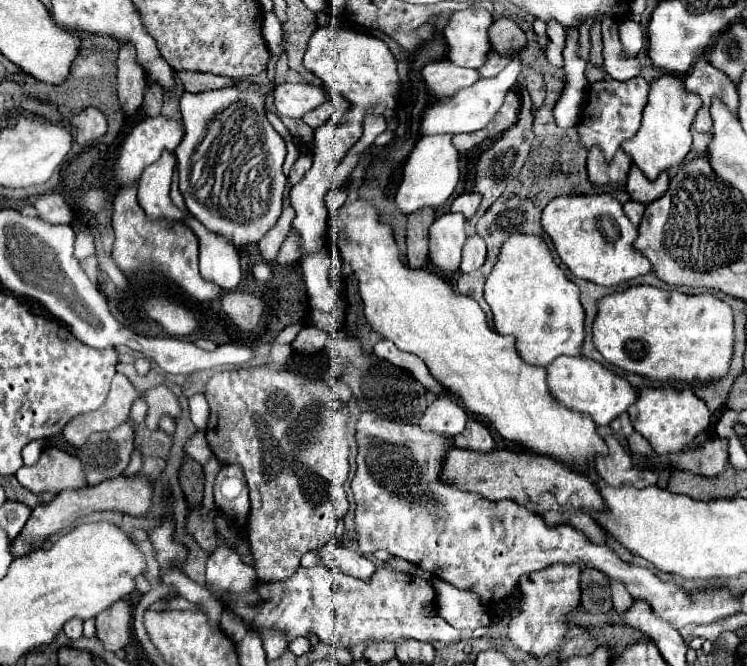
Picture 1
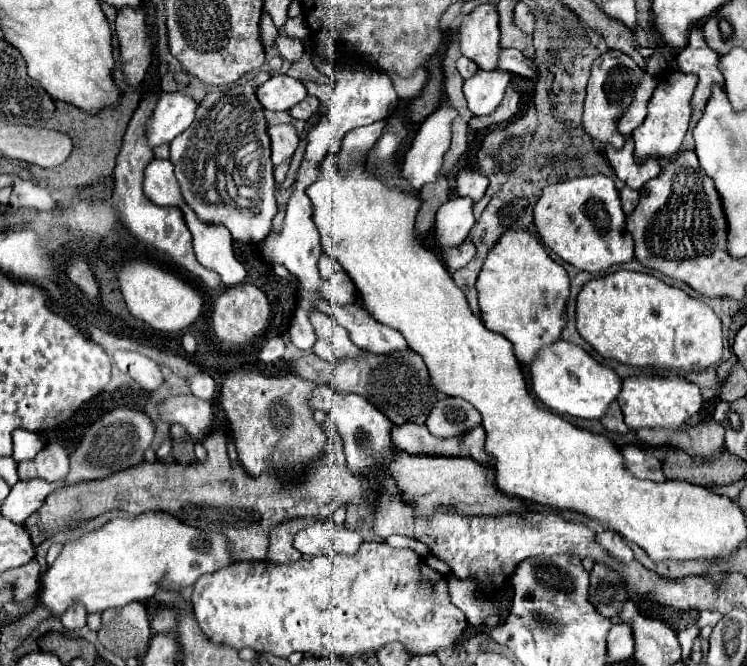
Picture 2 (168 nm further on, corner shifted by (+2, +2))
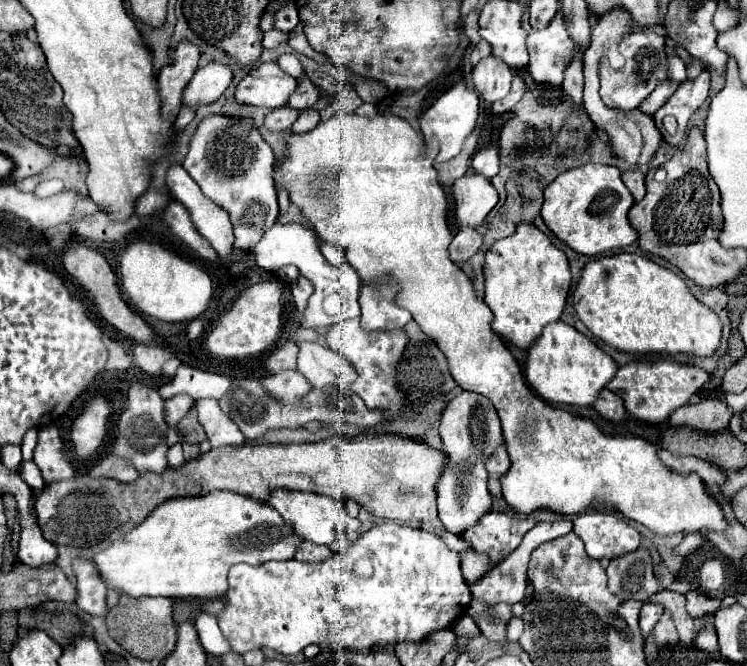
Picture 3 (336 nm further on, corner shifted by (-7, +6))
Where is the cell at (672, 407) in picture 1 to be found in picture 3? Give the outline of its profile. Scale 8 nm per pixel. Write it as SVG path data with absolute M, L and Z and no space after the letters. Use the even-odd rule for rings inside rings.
M673 361L629 363L619 367L617 375L613 377L613 383L609 383L609 389L625 401L625 409L633 419L657 425L657 423L665 423L675 409L687 405L689 399L707 381L709 375L701 367L693 367L693 365L679 365Z

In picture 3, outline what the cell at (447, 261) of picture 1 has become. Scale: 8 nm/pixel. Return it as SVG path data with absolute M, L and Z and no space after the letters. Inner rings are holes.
M467 173L453 185L455 219L459 225L479 229L487 213L497 205L495 187L477 173Z

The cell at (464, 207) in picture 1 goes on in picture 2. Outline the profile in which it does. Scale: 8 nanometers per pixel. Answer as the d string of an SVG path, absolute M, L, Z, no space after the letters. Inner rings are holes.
M462 169L456 177L456 193L460 197L470 197L474 203L482 199L486 187L488 187L486 175L482 175L476 169Z

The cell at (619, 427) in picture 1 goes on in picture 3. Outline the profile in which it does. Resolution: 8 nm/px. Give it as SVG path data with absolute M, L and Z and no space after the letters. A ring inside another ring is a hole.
M605 389L605 391L601 393L601 399L597 399L597 403L595 403L593 407L595 407L595 411L597 411L601 417L611 419L611 421L615 421L615 423L625 421L625 417L627 417L623 399L621 399L619 395L615 395L613 391L609 391L609 389Z

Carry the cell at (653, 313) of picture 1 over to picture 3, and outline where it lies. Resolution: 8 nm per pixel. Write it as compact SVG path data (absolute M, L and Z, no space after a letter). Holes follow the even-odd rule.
M619 253L587 263L573 293L573 305L577 317L597 339L625 353L685 353L693 357L711 357L721 341L723 325L719 317L707 305L693 297L693 293L679 275L641 255Z

